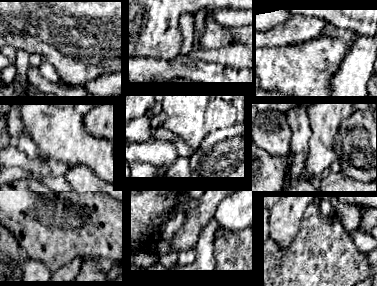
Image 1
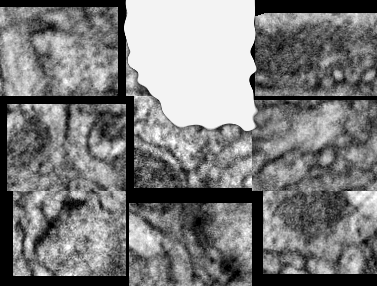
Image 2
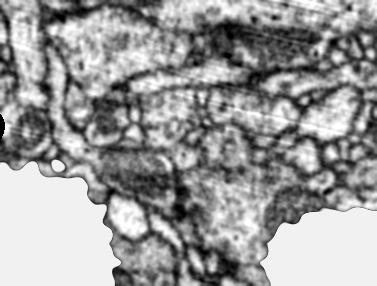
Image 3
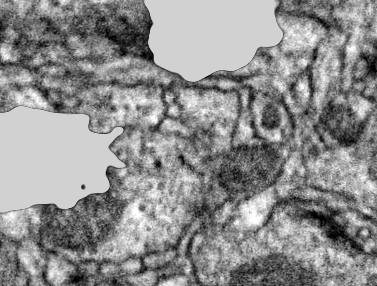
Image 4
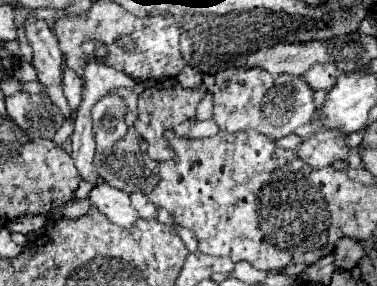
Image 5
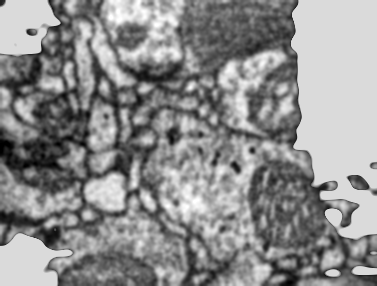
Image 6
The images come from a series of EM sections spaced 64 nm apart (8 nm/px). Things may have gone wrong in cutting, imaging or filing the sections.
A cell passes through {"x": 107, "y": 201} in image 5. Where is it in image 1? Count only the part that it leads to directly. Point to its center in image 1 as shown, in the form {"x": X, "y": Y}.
{"x": 237, "y": 211}

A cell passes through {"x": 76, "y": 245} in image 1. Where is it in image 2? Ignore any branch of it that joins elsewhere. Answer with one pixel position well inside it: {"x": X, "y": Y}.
{"x": 315, "y": 212}

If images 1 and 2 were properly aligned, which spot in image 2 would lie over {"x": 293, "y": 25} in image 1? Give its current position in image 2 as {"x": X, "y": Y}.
{"x": 79, "y": 22}

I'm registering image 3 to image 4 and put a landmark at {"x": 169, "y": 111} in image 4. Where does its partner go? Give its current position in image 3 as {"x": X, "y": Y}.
{"x": 204, "y": 112}

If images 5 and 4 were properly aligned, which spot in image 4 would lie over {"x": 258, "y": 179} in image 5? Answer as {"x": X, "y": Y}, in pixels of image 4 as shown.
{"x": 121, "y": 176}

